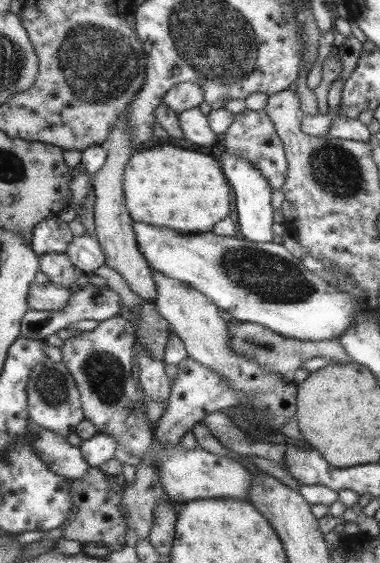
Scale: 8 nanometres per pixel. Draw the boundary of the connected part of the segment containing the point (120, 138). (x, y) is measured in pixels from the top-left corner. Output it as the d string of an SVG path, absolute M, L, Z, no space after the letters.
M125 111L119 115L115 127L108 134L103 146L107 156L102 167L94 173L94 180L91 182L95 196L94 202L94 229L96 230L97 243L100 245L104 255L104 265L112 268L127 283L127 286L137 296L140 296L146 302L154 301L156 290L153 279L151 278L149 267L144 257L137 249L136 236L132 231L132 220L124 208L124 197L122 192L122 176L125 161L133 149L131 149L129 129L125 123Z

